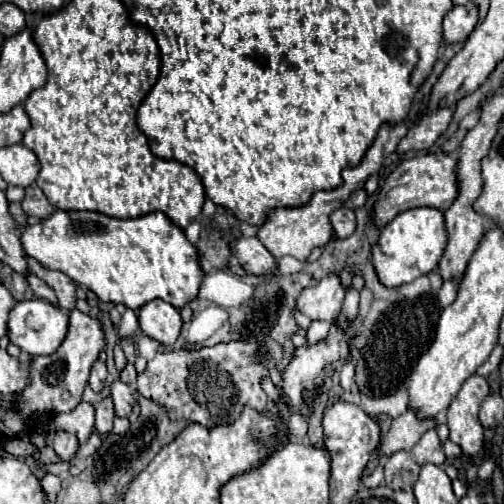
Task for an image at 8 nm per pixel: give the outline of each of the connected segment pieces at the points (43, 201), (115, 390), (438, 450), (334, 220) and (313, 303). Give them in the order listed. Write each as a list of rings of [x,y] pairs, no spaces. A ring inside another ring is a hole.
[[[31,184],[27,188],[25,200],[23,200],[23,210],[29,216],[37,216],[37,218],[49,218],[57,208],[53,204],[49,204],[49,200],[45,198],[43,190],[37,184]]]
[[[121,380],[111,384],[111,398],[113,398],[113,404],[115,404],[115,414],[117,416],[129,416],[133,412],[135,396],[131,394],[129,386],[123,384]]]
[[[429,430],[427,434],[423,434],[421,440],[413,446],[411,454],[413,454],[415,462],[419,462],[421,466],[427,462],[441,466],[445,462],[445,452],[443,452],[443,444],[437,436],[437,430]]]
[[[341,206],[339,210],[331,214],[331,224],[333,224],[337,238],[349,238],[355,232],[355,216],[345,206]]]
[[[327,274],[319,284],[309,286],[301,292],[297,300],[297,310],[309,316],[311,320],[335,320],[341,312],[341,304],[345,298],[345,288],[341,284],[339,274]]]

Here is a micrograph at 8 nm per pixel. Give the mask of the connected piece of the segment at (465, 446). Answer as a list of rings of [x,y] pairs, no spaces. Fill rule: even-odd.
[[[473,374],[467,378],[447,410],[447,426],[451,440],[461,446],[463,454],[475,456],[483,448],[483,426],[479,422],[479,408],[489,394],[485,378]]]

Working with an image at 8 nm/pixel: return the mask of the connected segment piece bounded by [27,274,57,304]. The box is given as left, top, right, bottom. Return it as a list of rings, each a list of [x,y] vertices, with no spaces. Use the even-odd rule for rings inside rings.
[[[27,274],[27,284],[31,286],[31,290],[33,290],[33,294],[35,294],[37,298],[43,298],[43,300],[49,300],[51,304],[57,304],[55,292],[53,292],[43,280],[39,280],[35,274]]]

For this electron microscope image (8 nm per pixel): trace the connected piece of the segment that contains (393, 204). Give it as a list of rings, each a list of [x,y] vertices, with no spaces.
[[[445,152],[435,154],[421,154],[411,160],[401,162],[383,182],[379,190],[379,200],[375,204],[375,224],[385,226],[391,222],[399,212],[419,208],[419,206],[433,206],[439,210],[447,210],[459,194],[457,182],[457,160]]]

